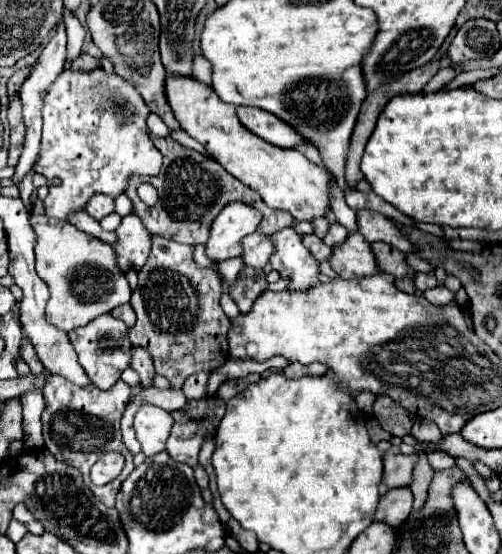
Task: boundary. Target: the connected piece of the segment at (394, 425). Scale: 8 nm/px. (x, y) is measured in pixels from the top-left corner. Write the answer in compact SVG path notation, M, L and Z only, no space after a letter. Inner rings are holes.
M376 395L376 401L372 405L372 413L380 427L396 437L404 437L412 429L412 417L410 413L388 395Z

